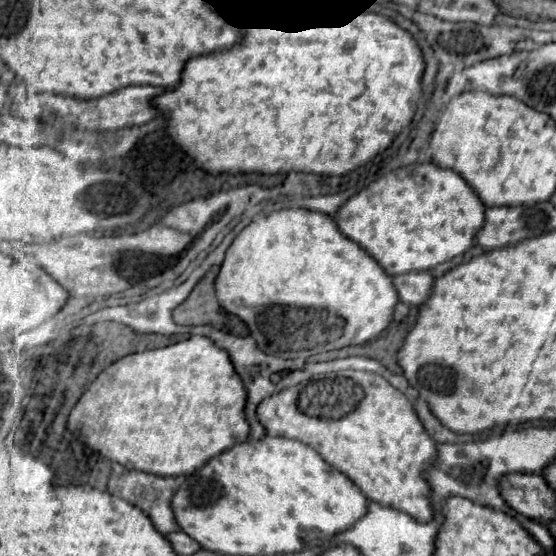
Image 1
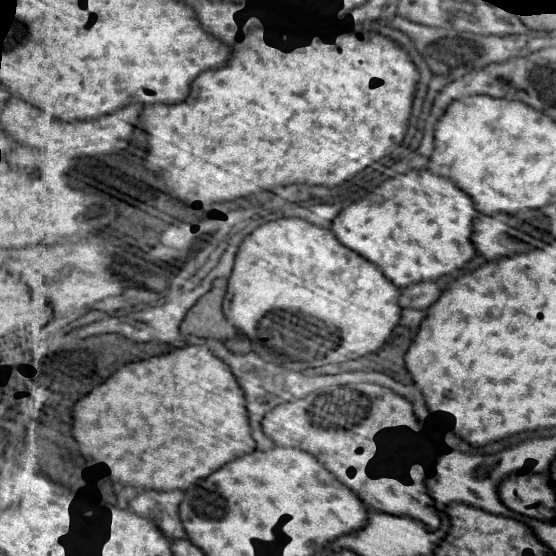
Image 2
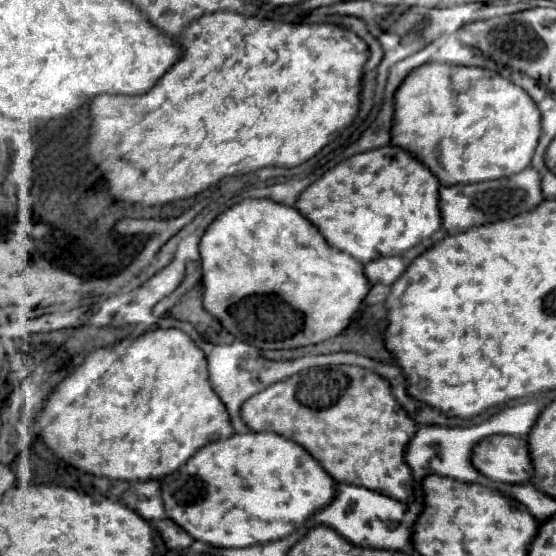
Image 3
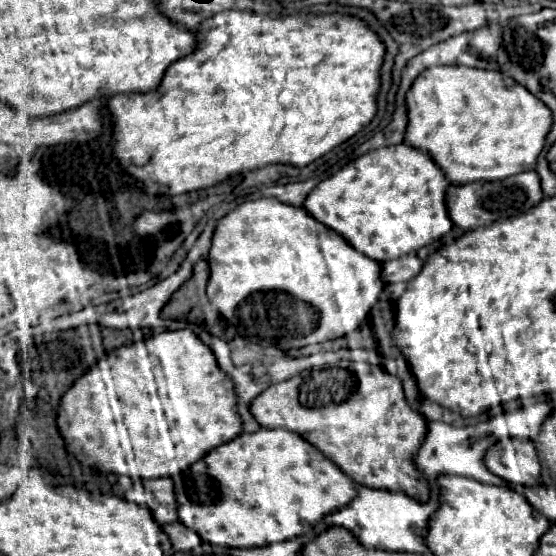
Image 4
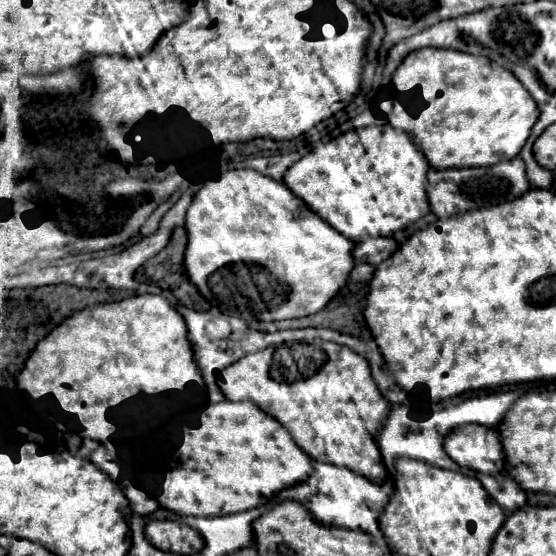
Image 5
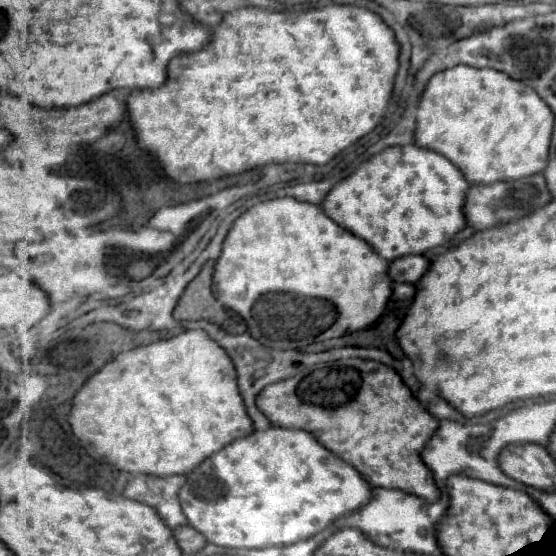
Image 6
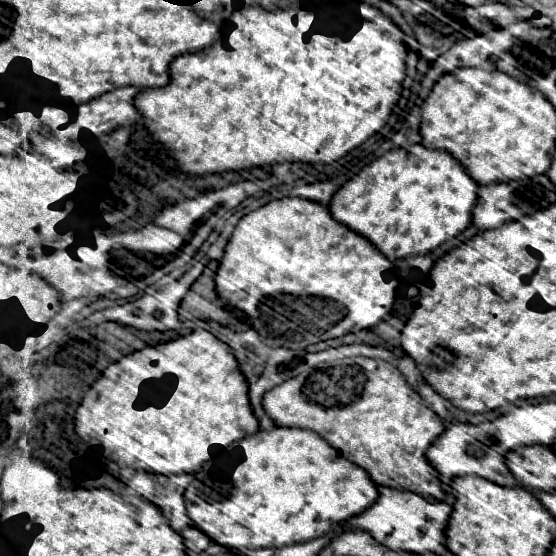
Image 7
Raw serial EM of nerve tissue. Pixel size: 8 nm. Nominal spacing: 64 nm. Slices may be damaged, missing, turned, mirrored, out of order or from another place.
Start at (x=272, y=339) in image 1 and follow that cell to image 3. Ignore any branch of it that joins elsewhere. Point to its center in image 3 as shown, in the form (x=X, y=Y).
(x=268, y=276)

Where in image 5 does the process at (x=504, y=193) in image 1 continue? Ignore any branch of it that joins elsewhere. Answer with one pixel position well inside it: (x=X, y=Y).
(x=461, y=111)

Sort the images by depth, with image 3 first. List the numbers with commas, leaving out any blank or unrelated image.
3, 5, 4, 2, 6, 7, 1

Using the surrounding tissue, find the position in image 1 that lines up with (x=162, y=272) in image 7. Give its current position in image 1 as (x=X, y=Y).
(x=158, y=275)

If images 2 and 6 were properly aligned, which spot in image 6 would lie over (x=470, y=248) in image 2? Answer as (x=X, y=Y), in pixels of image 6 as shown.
(x=452, y=219)

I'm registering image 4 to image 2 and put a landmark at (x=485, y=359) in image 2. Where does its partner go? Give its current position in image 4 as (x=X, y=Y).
(x=473, y=329)

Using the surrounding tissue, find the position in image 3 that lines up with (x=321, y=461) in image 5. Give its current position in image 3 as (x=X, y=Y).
(x=356, y=484)

